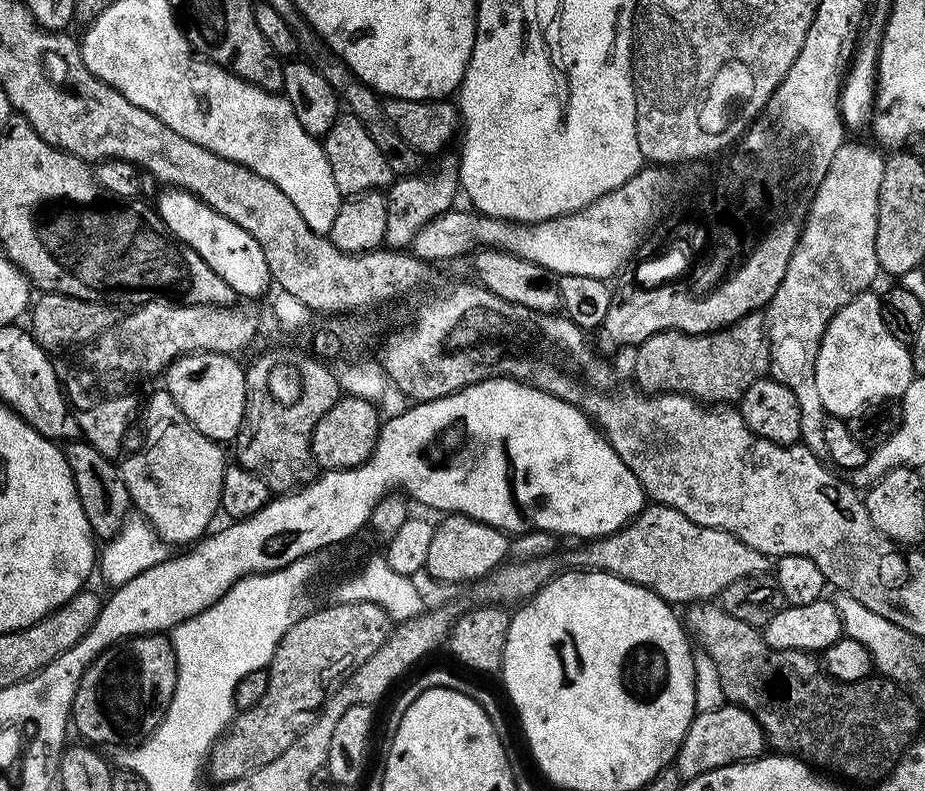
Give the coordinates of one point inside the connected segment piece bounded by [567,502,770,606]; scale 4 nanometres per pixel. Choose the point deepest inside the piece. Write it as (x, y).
(659, 549)

